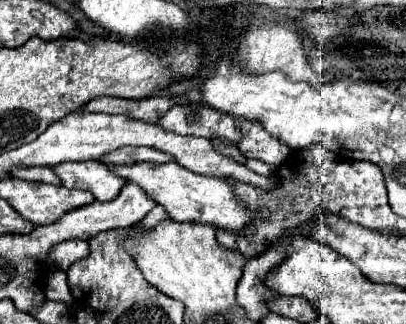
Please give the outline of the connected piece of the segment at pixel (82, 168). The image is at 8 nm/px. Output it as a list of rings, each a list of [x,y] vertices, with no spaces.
[[[80,161],[54,165],[54,173],[68,189],[90,191],[98,201],[112,201],[126,181],[112,175],[100,161]]]

